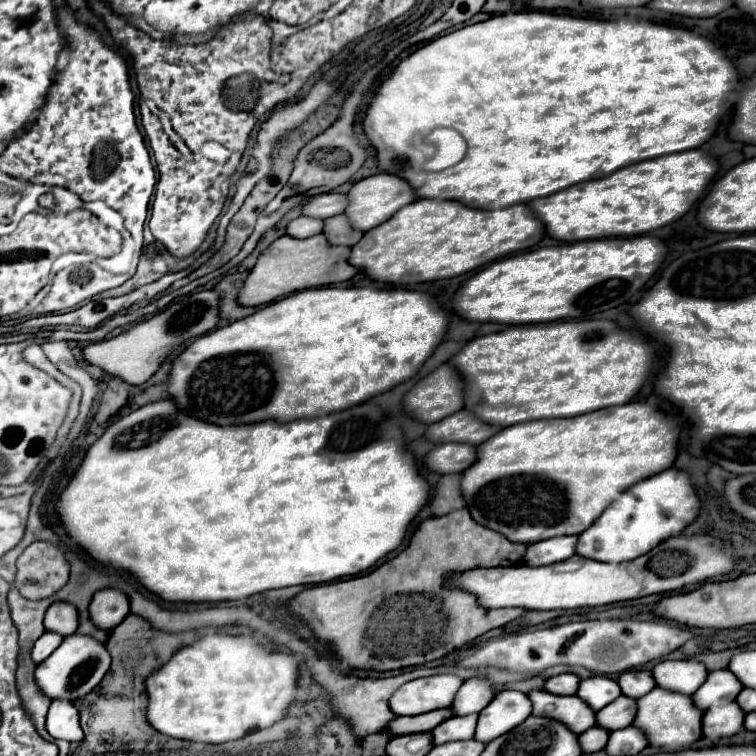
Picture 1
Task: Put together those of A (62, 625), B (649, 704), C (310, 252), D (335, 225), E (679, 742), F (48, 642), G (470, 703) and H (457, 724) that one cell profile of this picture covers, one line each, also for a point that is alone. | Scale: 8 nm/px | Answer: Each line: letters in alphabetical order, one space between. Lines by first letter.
A
B E
C
D
F
G
H

